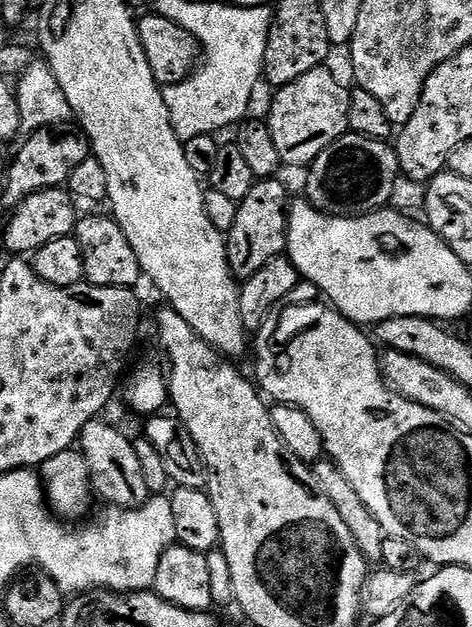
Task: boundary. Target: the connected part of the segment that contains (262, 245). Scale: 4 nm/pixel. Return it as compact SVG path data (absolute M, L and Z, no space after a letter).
M279 178L260 180L253 186L253 190L249 190L249 194L245 194L243 200L238 201L237 219L225 234L227 261L236 281L253 278L253 274L273 262L273 258L286 253L289 199L287 188L281 181Z

